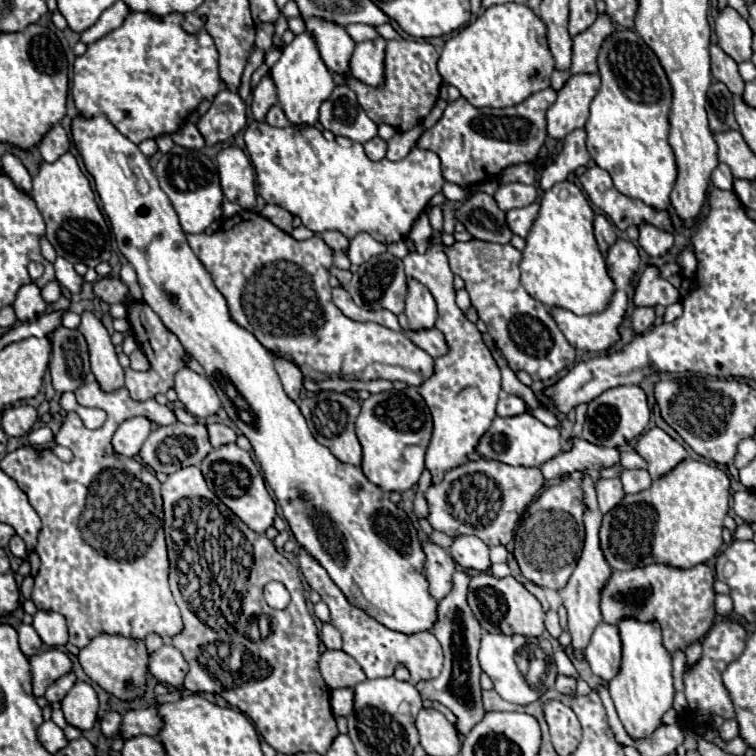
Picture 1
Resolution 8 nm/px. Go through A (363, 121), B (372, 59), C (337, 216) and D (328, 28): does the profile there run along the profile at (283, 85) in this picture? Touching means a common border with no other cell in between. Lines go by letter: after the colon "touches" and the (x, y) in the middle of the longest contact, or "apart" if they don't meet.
A: touches (322, 103)
B: apart
C: touches (301, 126)
D: touches (318, 51)

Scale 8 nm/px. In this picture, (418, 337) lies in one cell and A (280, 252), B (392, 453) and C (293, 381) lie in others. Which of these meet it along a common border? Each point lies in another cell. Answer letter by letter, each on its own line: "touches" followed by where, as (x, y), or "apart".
A: touches (418, 346)
B: apart
C: apart

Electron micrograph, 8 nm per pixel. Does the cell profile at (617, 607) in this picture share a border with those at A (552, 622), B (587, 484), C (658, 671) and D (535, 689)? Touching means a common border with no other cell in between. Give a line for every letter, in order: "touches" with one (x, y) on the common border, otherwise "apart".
A: apart
B: touches (601, 595)
C: touches (649, 620)
D: apart

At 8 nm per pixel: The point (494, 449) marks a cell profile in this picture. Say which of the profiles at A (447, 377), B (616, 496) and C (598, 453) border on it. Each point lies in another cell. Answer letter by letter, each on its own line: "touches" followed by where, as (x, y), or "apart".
A: touches (483, 433)
B: apart
C: touches (552, 458)

